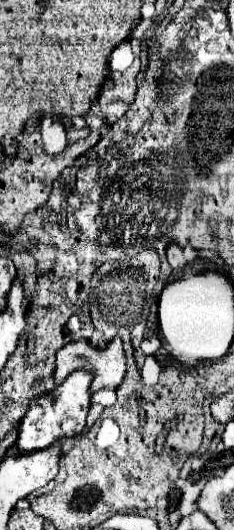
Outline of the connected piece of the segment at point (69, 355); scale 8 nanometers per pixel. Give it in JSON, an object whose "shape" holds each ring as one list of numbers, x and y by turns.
{"shape":[[115,337,107,343,107,347,97,349,87,339,71,341,57,351,57,367,55,367,55,385,63,383,65,377,75,369,87,369,95,373,91,389,97,391,107,385,121,385,127,365,121,337]]}

